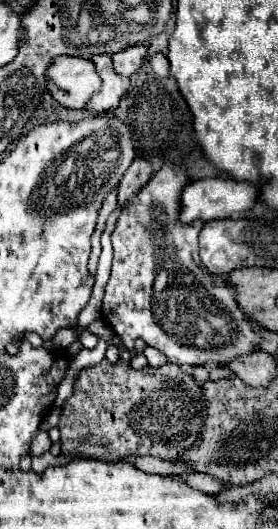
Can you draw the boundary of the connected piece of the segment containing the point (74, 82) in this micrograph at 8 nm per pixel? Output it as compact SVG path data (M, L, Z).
M56 56L46 70L48 92L66 108L84 108L94 92L100 90L100 78L94 64L84 58Z

